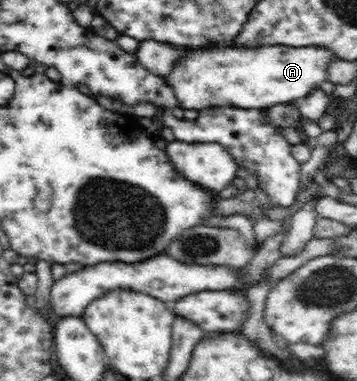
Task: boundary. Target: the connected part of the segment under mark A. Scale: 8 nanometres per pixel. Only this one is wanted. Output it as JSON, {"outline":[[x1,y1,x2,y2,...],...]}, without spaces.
{"outline":[[282,44,263,47,218,46,215,49,190,51,164,80,172,84,178,106,184,110,200,111,212,106,265,110,306,97,326,81,326,71,336,60,340,60,339,56,327,45,305,45,302,48]]}

